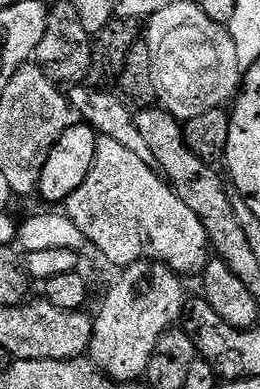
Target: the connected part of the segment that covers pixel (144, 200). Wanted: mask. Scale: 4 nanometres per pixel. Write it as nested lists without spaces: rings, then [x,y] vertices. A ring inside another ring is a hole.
[[[131,153],[124,157],[105,154],[103,162],[92,168],[89,179],[65,202],[68,219],[77,223],[84,238],[90,244],[92,241],[111,265],[126,267],[138,261],[161,261],[180,275],[202,274],[209,260],[209,242],[201,219],[144,161]]]

